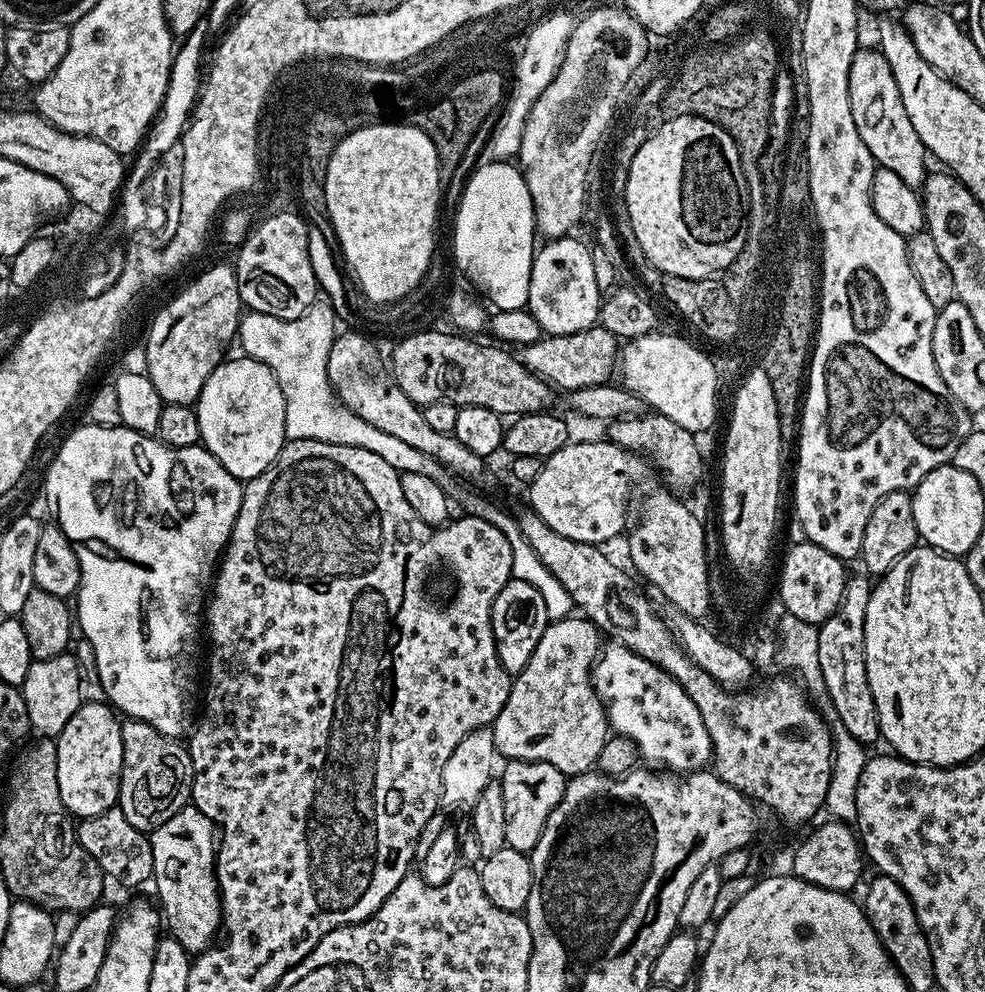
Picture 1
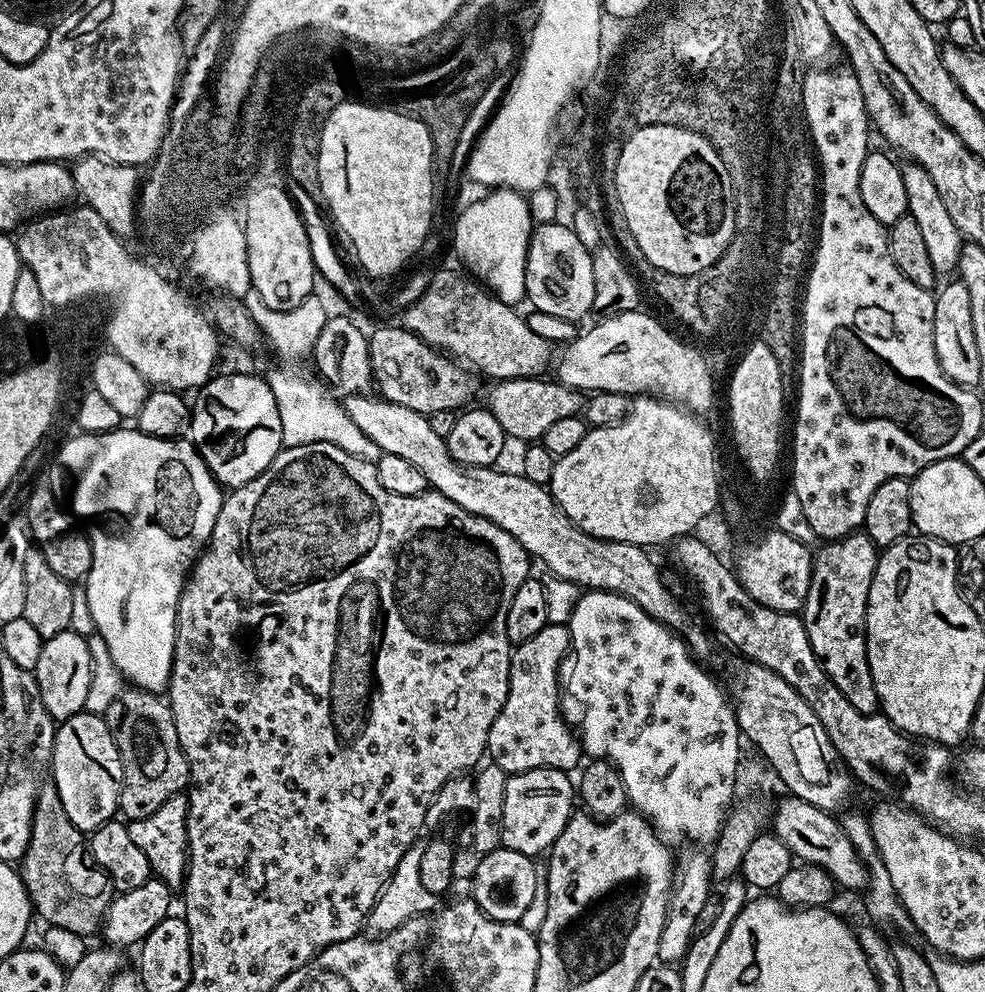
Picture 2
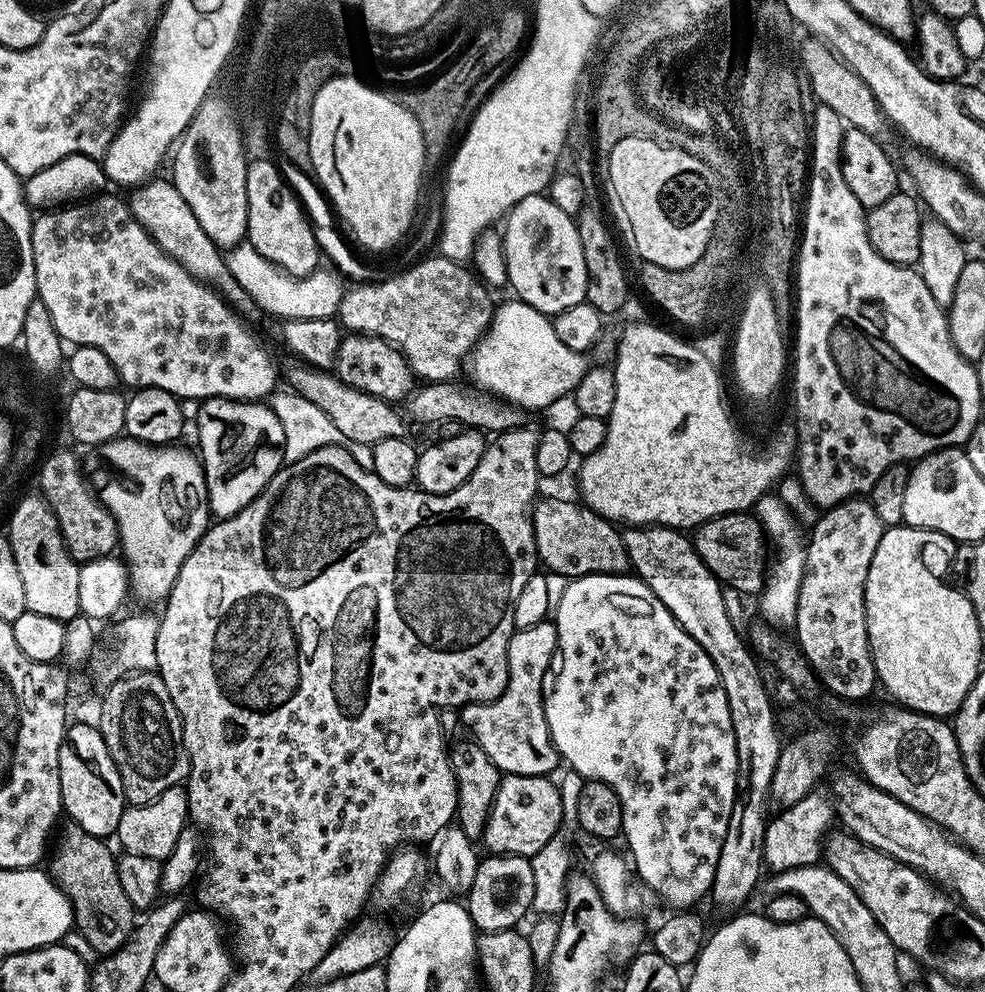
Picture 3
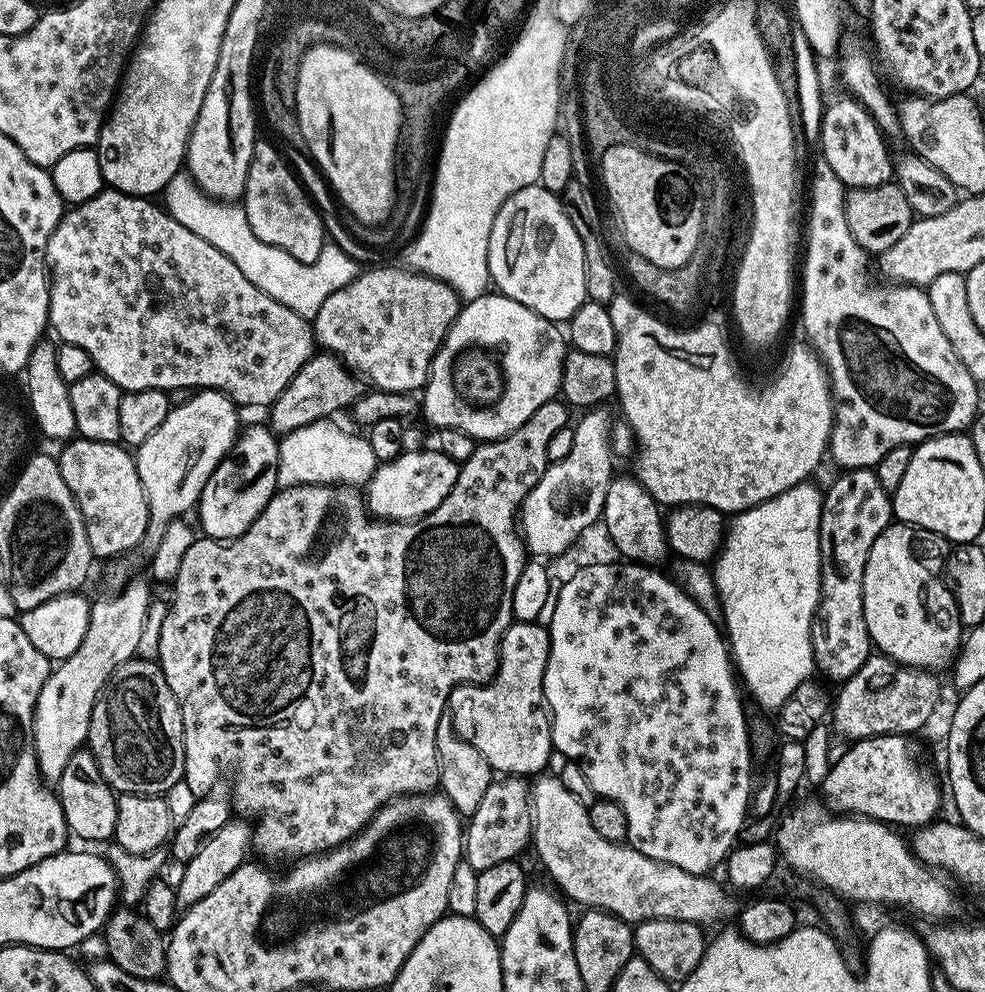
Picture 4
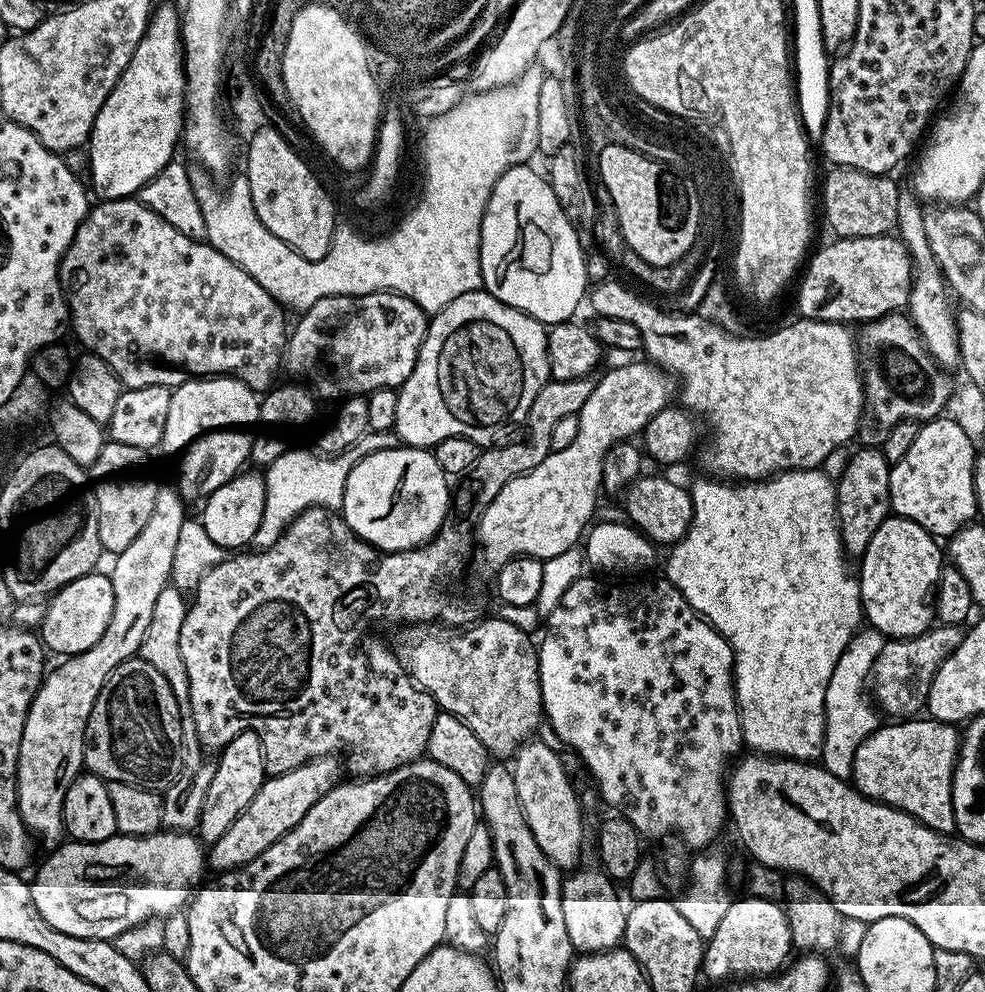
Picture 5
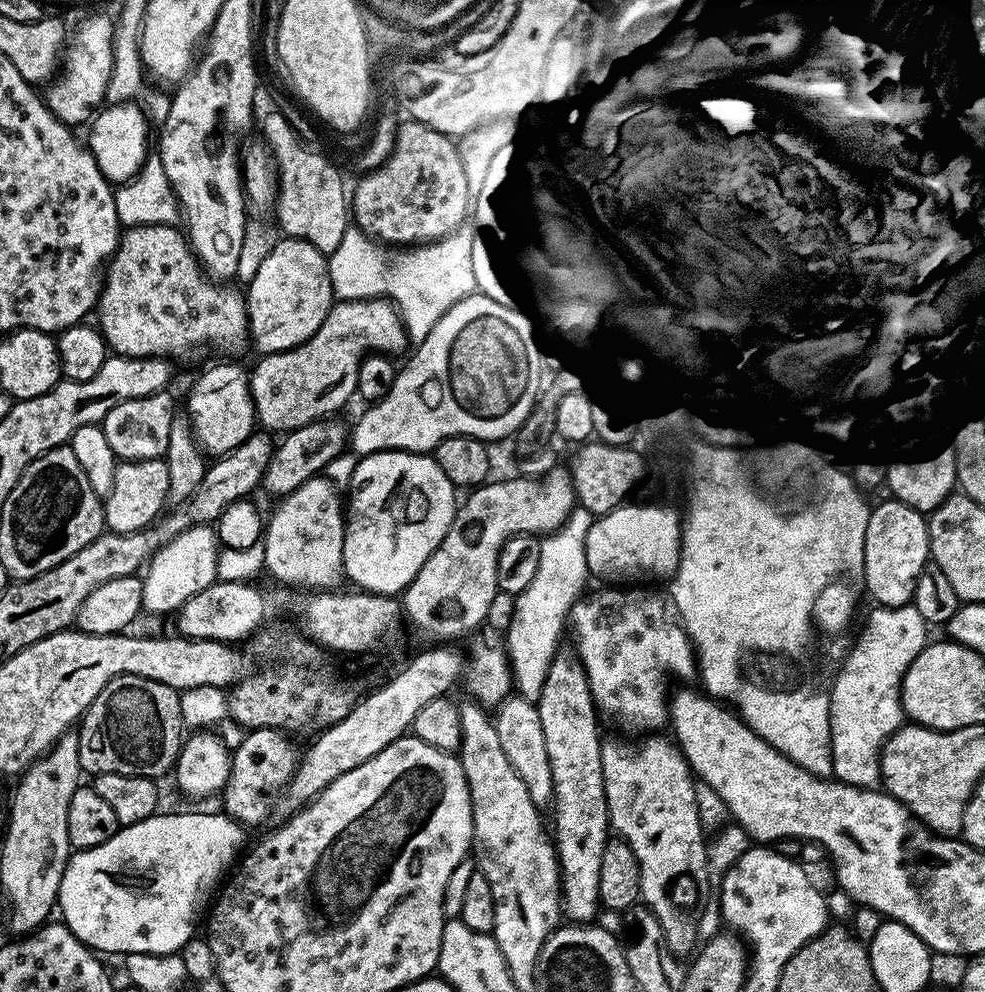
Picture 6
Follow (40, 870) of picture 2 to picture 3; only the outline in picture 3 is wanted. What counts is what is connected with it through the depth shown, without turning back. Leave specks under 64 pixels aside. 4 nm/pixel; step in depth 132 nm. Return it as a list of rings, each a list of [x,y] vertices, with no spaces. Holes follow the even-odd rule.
[[[71,822],[59,829],[54,840],[50,875],[56,885],[68,895],[72,904],[75,931],[80,932],[98,954],[117,952],[128,942],[132,929],[138,923],[137,909],[132,907],[122,882],[118,882],[117,857],[107,848],[105,841],[94,834],[86,834],[82,826]]]

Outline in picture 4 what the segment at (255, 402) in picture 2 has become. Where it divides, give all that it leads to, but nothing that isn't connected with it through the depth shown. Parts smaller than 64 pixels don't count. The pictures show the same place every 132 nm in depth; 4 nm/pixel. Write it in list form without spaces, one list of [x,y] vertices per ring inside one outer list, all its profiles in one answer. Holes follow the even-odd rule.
[[[267,426],[245,427],[202,490],[198,505],[201,533],[213,540],[233,540],[243,534],[278,491],[279,461],[280,440],[276,433]]]

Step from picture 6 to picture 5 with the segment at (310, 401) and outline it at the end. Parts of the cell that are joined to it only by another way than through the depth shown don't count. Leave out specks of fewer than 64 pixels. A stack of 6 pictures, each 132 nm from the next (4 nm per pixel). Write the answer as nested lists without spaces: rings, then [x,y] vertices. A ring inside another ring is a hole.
[[[371,292],[361,296],[327,296],[314,302],[314,306],[310,306],[310,310],[303,312],[297,320],[300,321],[296,328],[294,324],[291,329],[284,349],[283,367],[296,375],[293,377],[311,385],[321,397],[343,398],[371,394],[380,388],[399,389],[406,378],[410,378],[418,362],[430,316],[410,298],[399,296],[396,292]]]

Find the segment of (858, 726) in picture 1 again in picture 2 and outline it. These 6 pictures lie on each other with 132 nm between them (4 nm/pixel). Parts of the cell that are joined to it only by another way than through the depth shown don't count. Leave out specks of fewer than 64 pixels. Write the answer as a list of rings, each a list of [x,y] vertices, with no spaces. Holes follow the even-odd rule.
[[[857,530],[843,536],[841,540],[829,540],[821,543],[815,549],[812,558],[812,577],[810,578],[810,590],[806,594],[806,602],[802,609],[802,619],[806,626],[806,634],[810,638],[810,646],[830,682],[842,690],[842,698],[867,716],[877,715],[880,699],[874,690],[874,678],[870,674],[870,662],[868,661],[868,633],[864,630],[866,614],[868,613],[868,599],[870,598],[870,582],[874,578],[878,549],[872,543],[869,536],[863,531]]]

